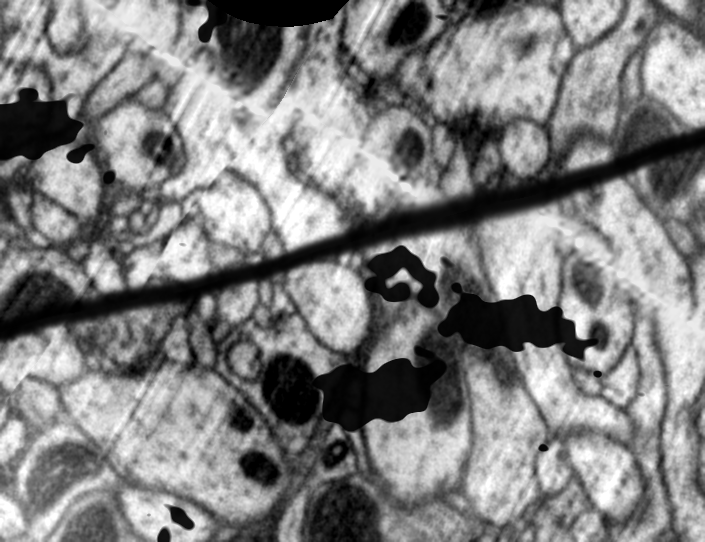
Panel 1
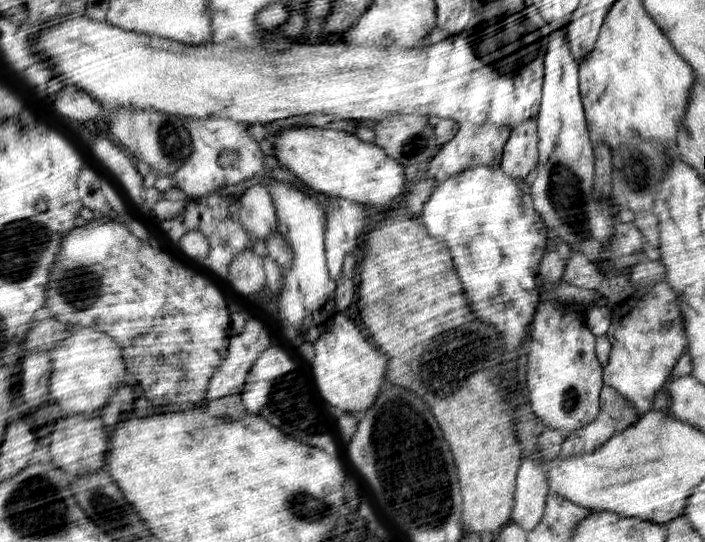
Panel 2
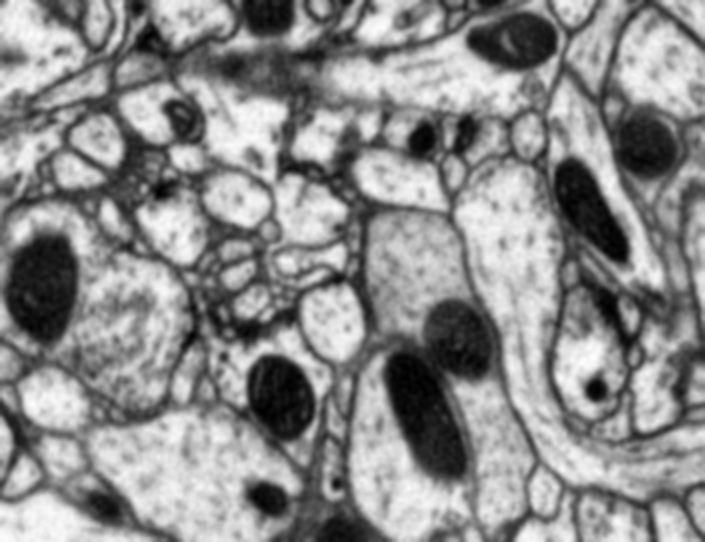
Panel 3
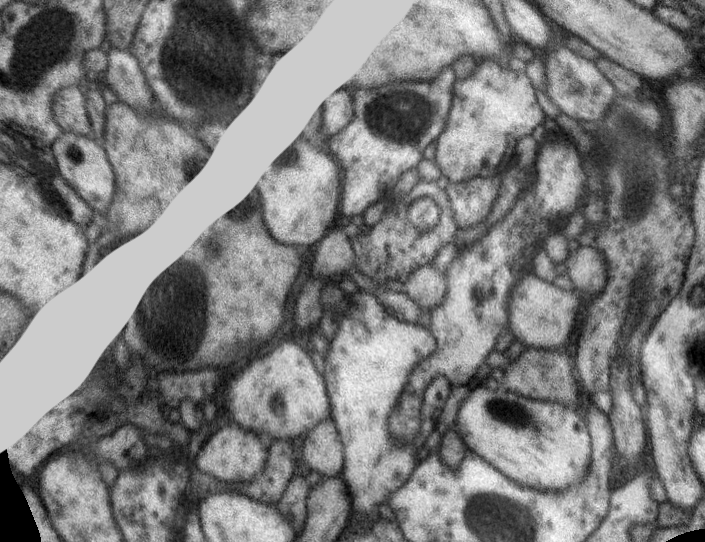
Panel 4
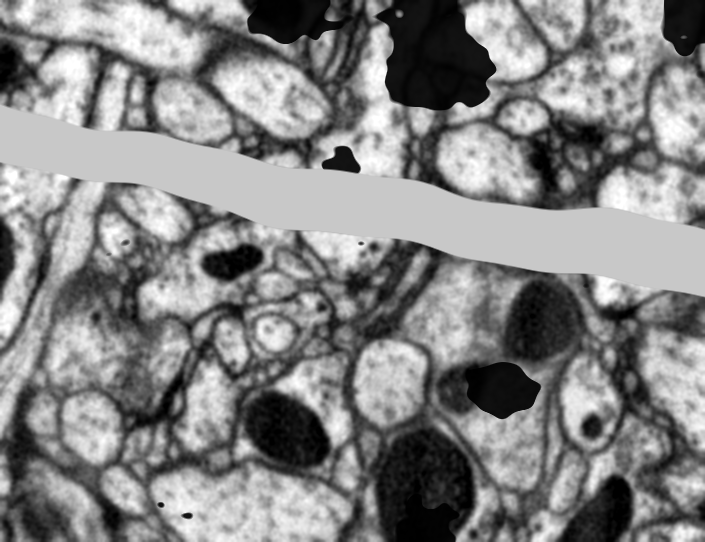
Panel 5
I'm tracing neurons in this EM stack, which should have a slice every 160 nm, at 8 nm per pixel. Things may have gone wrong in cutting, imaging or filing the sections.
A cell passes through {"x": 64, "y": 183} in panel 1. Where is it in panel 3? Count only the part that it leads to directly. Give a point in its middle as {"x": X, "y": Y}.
{"x": 99, "y": 137}

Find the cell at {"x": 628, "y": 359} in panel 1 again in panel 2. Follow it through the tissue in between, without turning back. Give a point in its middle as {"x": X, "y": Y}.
{"x": 616, "y": 414}

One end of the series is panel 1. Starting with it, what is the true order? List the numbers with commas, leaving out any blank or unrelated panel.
1, 3, 2, 5, 4

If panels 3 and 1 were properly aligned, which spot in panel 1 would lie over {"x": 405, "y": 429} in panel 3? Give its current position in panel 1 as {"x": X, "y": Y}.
{"x": 418, "y": 418}

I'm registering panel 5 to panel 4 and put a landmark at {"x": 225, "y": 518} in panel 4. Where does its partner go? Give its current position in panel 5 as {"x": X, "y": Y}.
{"x": 524, "y": 57}

